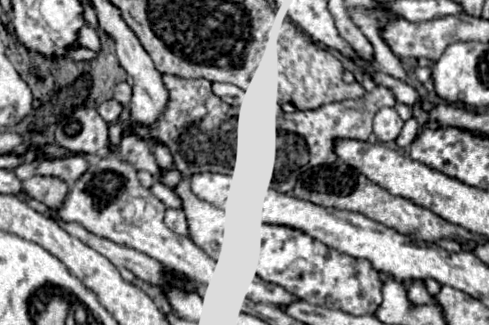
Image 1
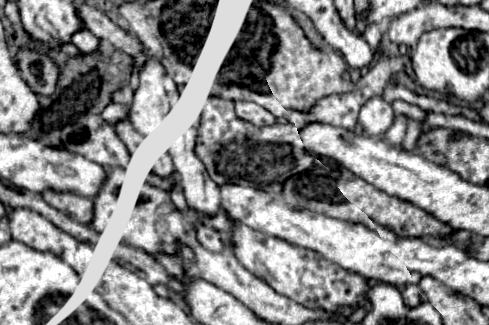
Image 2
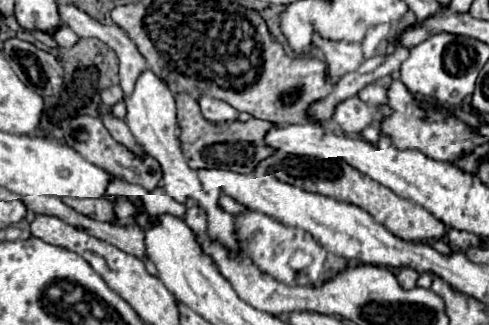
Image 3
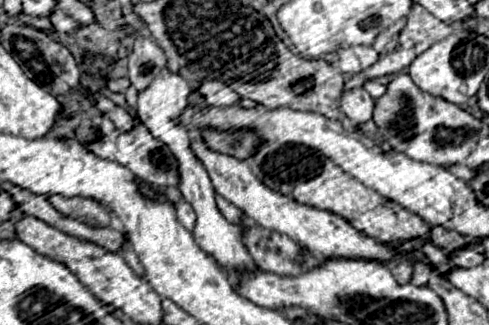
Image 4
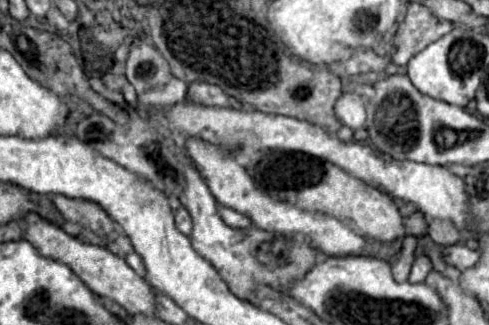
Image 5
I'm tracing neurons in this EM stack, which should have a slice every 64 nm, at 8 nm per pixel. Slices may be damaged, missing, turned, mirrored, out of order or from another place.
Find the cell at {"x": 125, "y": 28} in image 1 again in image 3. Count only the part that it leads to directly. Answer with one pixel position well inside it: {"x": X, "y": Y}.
{"x": 152, "y": 115}

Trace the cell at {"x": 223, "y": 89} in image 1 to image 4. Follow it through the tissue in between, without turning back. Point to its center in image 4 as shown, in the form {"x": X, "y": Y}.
{"x": 217, "y": 93}

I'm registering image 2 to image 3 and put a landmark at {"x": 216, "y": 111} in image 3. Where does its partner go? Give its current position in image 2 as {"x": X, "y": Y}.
{"x": 245, "y": 115}

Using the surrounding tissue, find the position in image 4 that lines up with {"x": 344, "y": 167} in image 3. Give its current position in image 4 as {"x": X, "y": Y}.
{"x": 327, "y": 167}

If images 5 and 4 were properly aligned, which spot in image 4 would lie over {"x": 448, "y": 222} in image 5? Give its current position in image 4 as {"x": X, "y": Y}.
{"x": 448, "y": 226}

